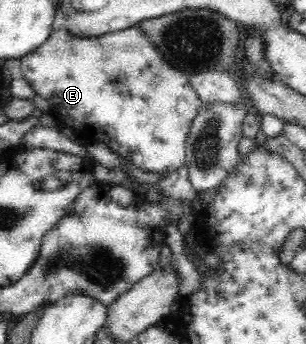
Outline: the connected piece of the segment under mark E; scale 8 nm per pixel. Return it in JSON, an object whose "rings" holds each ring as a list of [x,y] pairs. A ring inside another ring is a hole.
{"rings":[[[139,27],[126,28],[122,31],[115,31],[112,33],[107,33],[98,37],[93,37],[91,39],[79,39],[71,35],[65,28],[57,31],[53,31],[52,35],[33,52],[27,54],[21,59],[23,77],[25,80],[32,84],[33,90],[39,96],[43,96],[49,101],[51,112],[56,115],[56,121],[58,122],[60,128],[71,128],[73,134],[82,141],[84,145],[87,144],[103,144],[107,146],[108,150],[115,152],[119,157],[125,158],[126,162],[133,164],[134,167],[143,169],[147,173],[153,173],[161,175],[161,178],[167,177],[175,171],[186,167],[186,142],[187,137],[190,132],[190,128],[193,119],[196,114],[201,110],[201,103],[199,102],[199,97],[192,87],[192,84],[188,81],[187,75],[185,73],[171,67],[159,50],[155,48],[153,43],[149,42],[141,29]]]}

